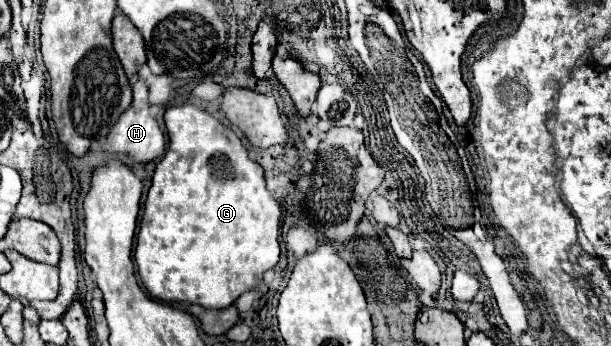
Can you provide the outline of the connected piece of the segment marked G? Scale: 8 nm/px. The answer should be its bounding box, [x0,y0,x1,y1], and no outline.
[137,104,281,308]

